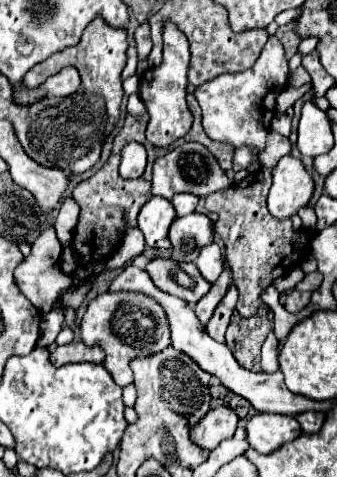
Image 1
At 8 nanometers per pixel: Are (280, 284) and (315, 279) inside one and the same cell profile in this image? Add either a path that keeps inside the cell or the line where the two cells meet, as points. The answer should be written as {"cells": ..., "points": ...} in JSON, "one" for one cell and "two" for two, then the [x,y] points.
{"cells":"two","points":[[296,289],[297,284],[299,284],[299,282],[301,282],[301,280],[303,280],[303,278],[305,278],[306,275]]}

